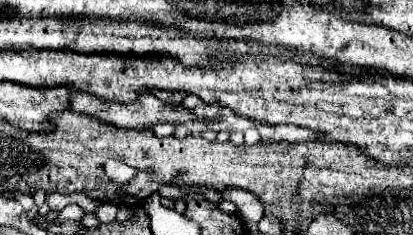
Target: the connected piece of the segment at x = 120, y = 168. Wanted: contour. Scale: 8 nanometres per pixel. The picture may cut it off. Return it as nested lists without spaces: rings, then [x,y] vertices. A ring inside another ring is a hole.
[[[107,160],[107,162],[105,162],[105,174],[107,174],[113,182],[117,182],[117,184],[127,184],[127,182],[133,178],[135,170],[127,168],[125,162]]]

